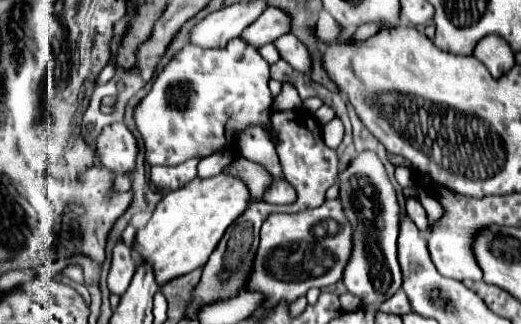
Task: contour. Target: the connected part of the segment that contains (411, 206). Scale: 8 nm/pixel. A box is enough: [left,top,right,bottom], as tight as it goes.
[406,197,434,233]

